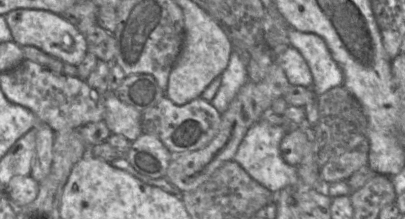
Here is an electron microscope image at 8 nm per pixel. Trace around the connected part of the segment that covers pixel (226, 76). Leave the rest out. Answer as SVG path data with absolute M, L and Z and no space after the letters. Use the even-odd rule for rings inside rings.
M232 51L227 68L221 74L221 85L210 103L223 114L241 87L249 81L245 64L237 51Z

